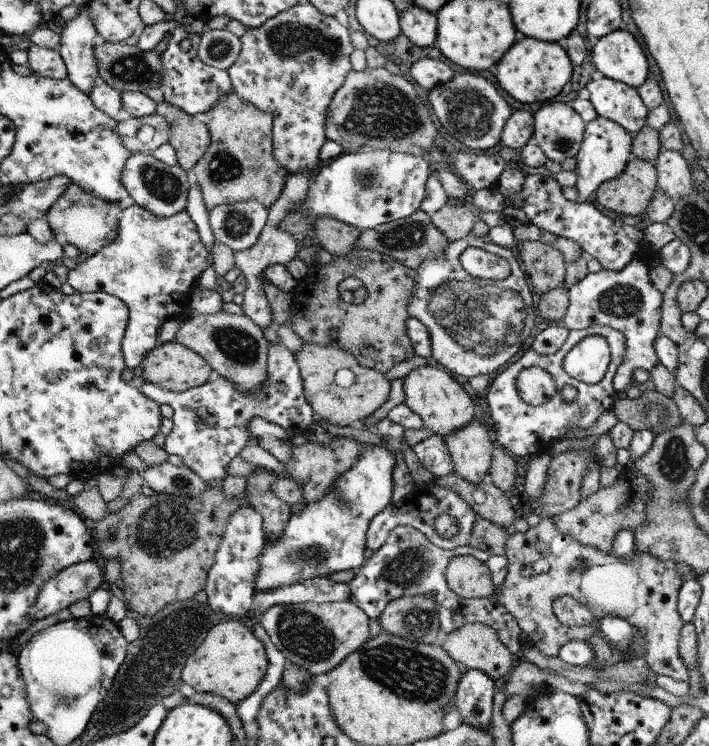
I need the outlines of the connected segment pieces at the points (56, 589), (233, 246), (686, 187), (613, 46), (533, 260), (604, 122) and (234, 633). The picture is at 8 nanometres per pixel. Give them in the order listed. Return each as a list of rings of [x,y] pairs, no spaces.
[[[94,558],[90,561],[74,564],[54,576],[49,582],[46,582],[37,597],[36,603],[33,605],[30,616],[26,617],[38,621],[57,614],[61,610],[68,609],[71,604],[93,595],[99,587],[105,585],[104,568],[100,568],[96,563],[96,558]]]
[[[253,199],[220,204],[209,211],[209,224],[215,240],[233,252],[254,247],[267,219],[269,210]]]
[[[663,150],[654,164],[657,187],[670,199],[675,201],[692,192],[692,172],[678,152]]]
[[[616,30],[599,39],[589,60],[604,77],[637,89],[650,77],[648,60],[636,38]]]
[[[520,241],[518,254],[537,296],[563,286],[568,264],[555,247],[542,242]]]
[[[598,116],[587,124],[582,147],[576,157],[577,166],[574,170],[577,177],[578,201],[589,200],[598,188],[607,181],[614,180],[627,168],[632,159],[633,136],[620,124]]]
[[[238,620],[216,624],[198,650],[190,656],[181,673],[185,684],[197,692],[212,693],[227,698],[233,705],[242,703],[260,688],[269,669],[265,642],[254,635],[253,628]]]

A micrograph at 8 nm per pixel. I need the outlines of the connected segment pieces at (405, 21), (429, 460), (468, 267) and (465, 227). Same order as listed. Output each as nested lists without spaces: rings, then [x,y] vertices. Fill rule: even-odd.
[[[413,4],[400,13],[400,27],[410,42],[434,46],[437,42],[437,14]]]
[[[438,435],[430,436],[414,446],[413,450],[435,477],[453,473],[453,464],[444,438]]]
[[[477,247],[466,248],[459,260],[464,271],[478,279],[502,281],[511,276],[511,265],[504,258]]]
[[[447,203],[431,215],[434,227],[450,241],[461,240],[471,234],[478,216],[462,204],[452,206]]]

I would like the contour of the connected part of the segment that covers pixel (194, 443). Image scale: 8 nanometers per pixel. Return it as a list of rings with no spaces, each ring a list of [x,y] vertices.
[[[282,343],[270,344],[268,353],[268,383],[257,391],[246,391],[242,393],[235,387],[235,384],[228,378],[220,376],[214,382],[206,382],[203,386],[195,387],[189,391],[173,392],[160,386],[145,383],[141,392],[146,394],[157,404],[166,404],[174,411],[172,420],[172,432],[167,435],[164,449],[168,455],[179,456],[188,469],[192,469],[202,481],[209,486],[214,480],[223,480],[228,476],[230,462],[240,454],[241,450],[247,446],[248,440],[253,436],[248,432],[248,424],[254,418],[261,418],[270,423],[275,423],[294,434],[298,430],[304,430],[314,422],[315,413],[308,400],[304,400],[305,388],[304,378],[301,376],[300,366],[297,364],[294,354],[282,346]]]

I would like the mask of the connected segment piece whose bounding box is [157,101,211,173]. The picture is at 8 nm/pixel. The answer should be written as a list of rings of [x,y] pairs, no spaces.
[[[165,101],[158,104],[157,114],[162,116],[171,125],[169,144],[177,153],[177,162],[181,168],[190,173],[211,144],[210,136],[204,120],[199,116],[188,115],[184,110],[180,111],[180,108]]]

